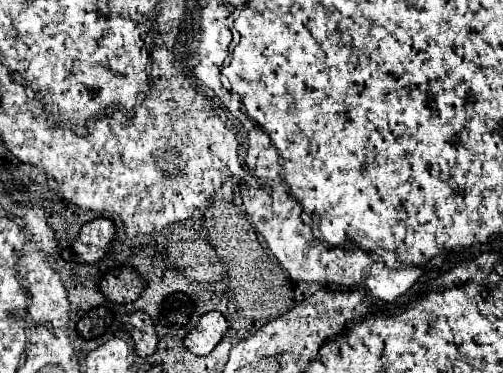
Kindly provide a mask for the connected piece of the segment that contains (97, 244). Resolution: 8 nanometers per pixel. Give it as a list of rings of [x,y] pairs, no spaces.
[[[99,217],[81,227],[79,237],[71,243],[71,249],[79,259],[83,257],[85,263],[93,263],[107,255],[113,235],[115,235],[113,221]]]

